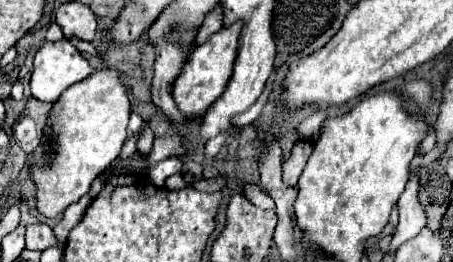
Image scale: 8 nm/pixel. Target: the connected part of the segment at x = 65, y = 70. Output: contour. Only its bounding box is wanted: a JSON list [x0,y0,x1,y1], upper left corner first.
[30,38,92,104]

